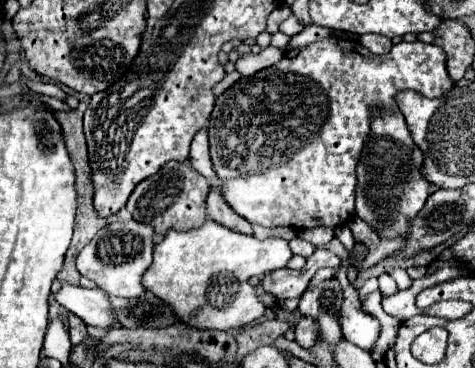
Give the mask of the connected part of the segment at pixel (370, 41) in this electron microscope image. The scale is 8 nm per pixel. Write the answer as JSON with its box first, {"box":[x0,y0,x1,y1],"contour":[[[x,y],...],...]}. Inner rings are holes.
{"box":[359,34,391,54],"contour":[[[363,34],[363,36],[359,36],[359,42],[361,42],[367,50],[371,50],[373,54],[385,54],[385,52],[389,52],[389,48],[391,48],[391,40],[389,40],[389,38],[375,36],[375,34]]]}

